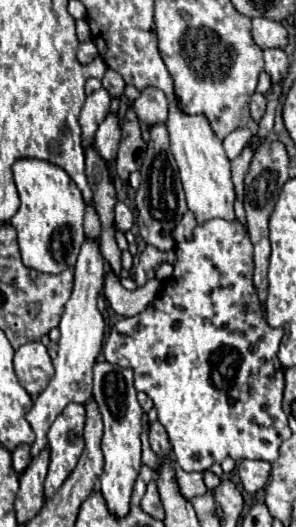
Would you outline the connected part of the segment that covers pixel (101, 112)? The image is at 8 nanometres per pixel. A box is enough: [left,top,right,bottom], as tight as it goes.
[80,88,110,148]

